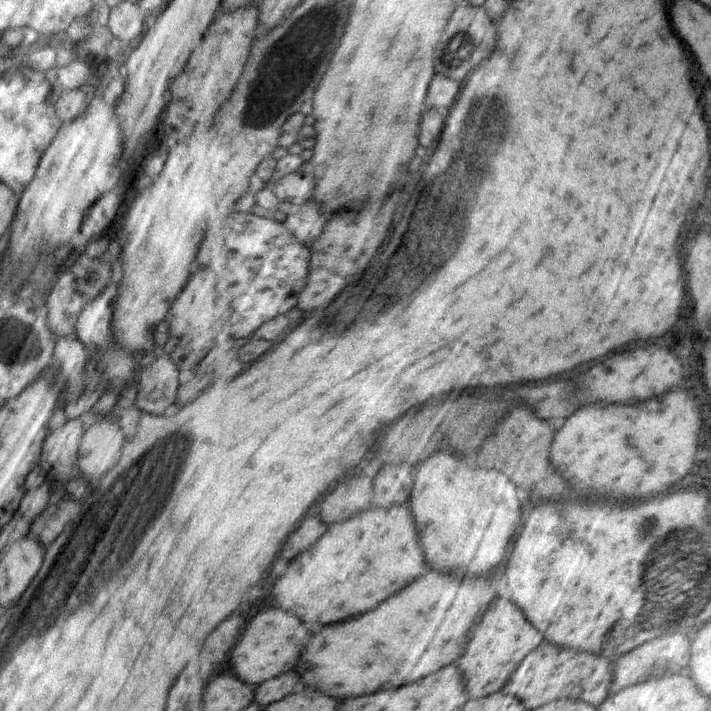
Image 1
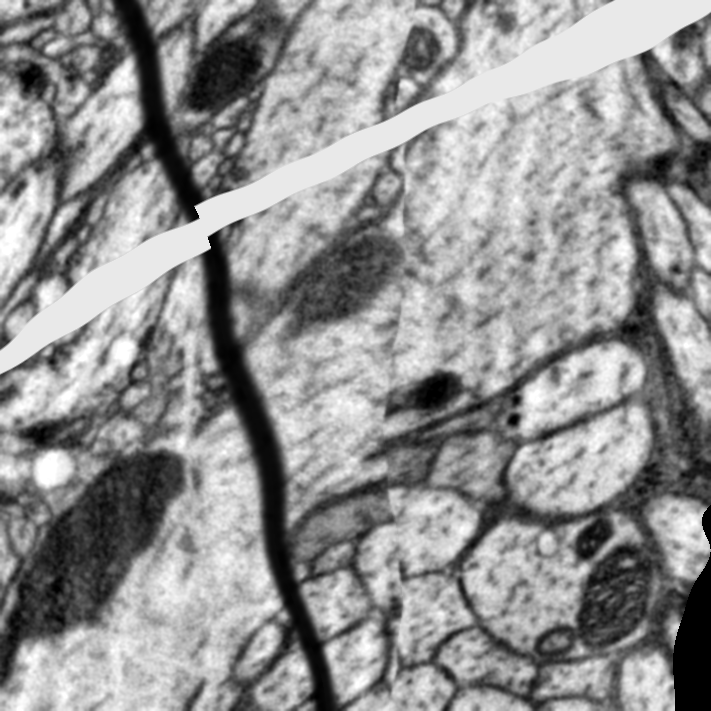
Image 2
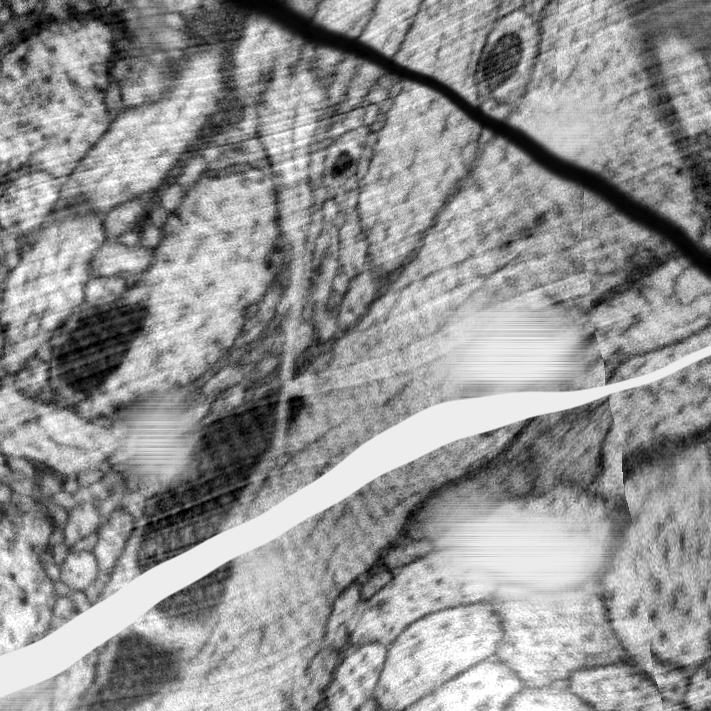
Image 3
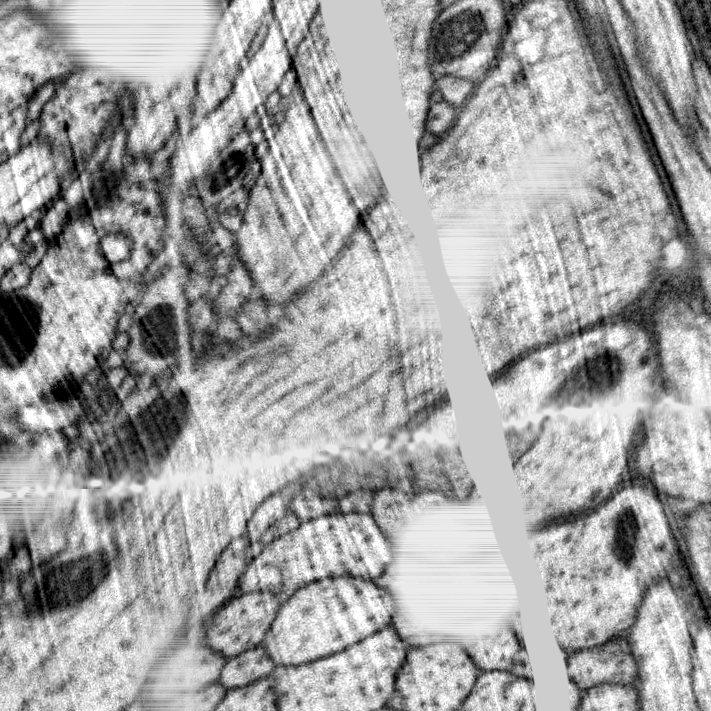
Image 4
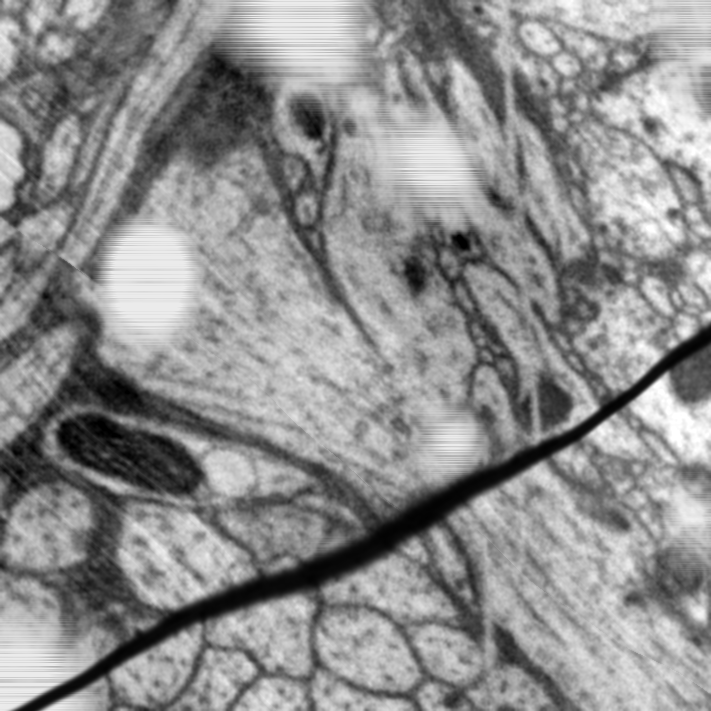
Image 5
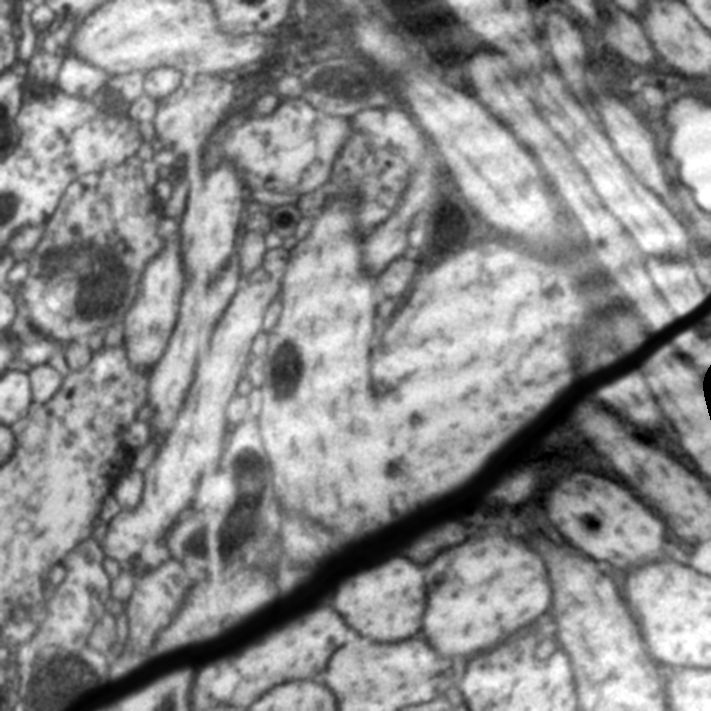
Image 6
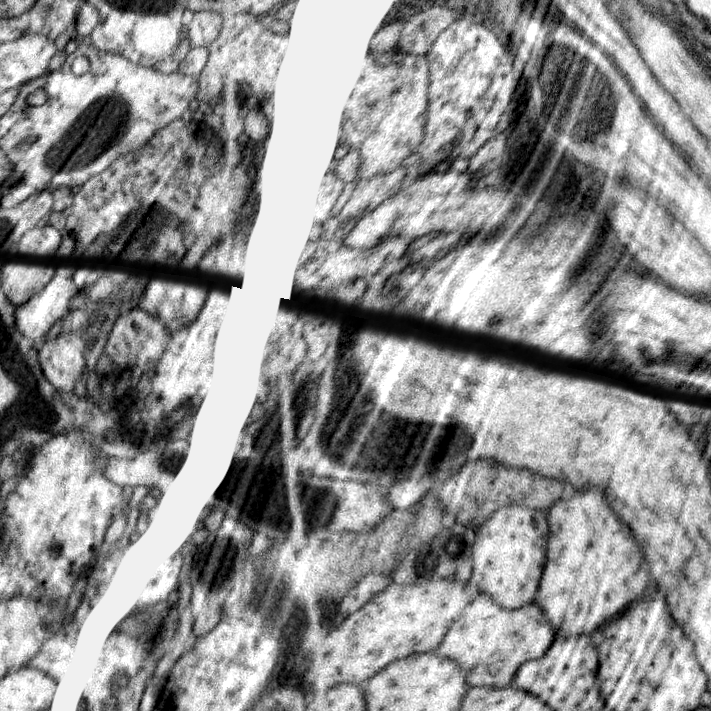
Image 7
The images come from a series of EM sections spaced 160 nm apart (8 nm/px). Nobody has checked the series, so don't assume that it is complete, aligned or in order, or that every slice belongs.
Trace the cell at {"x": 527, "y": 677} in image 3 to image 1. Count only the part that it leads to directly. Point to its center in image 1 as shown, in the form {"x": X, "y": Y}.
{"x": 503, "y": 642}

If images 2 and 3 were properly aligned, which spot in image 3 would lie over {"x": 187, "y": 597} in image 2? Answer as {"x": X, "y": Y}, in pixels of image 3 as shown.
{"x": 279, "y": 586}

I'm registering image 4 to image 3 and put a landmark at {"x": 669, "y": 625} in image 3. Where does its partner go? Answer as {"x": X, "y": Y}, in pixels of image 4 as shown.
{"x": 568, "y": 596}

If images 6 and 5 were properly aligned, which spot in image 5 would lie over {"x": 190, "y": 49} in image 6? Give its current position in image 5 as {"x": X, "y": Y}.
{"x": 504, "y": 3}

